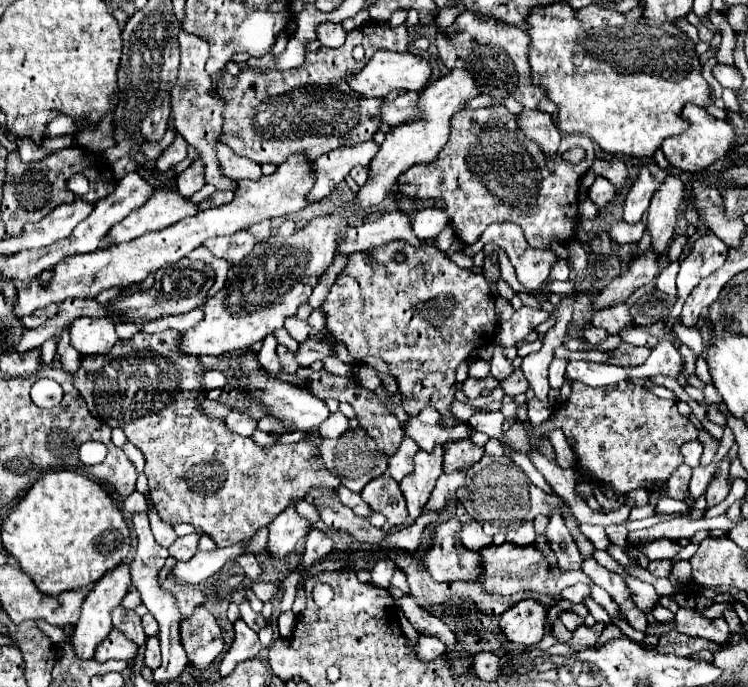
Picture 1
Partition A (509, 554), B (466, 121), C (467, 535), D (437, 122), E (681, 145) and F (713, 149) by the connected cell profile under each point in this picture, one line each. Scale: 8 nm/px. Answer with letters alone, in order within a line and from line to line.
A
B
C
D
E F

